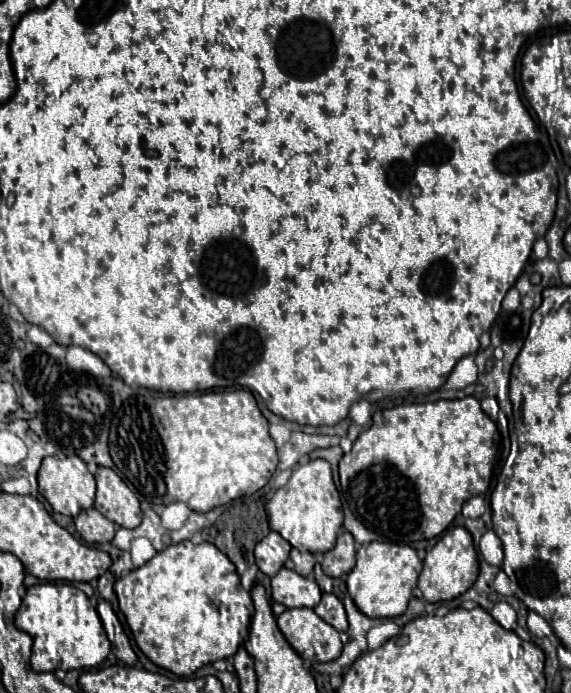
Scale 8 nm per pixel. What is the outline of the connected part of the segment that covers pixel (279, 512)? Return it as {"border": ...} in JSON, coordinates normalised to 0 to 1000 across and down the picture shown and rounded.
{"border":[[[543,664],[536,672],[515,675],[501,701],[487,704],[466,727],[473,762],[529,797],[574,797],[585,791],[601,758],[599,724],[581,693],[571,664]]]}

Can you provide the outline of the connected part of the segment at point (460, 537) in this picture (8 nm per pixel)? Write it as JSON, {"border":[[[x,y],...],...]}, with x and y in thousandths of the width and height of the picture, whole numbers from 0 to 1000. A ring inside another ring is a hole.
{"border":[[[795,759],[781,765],[764,788],[746,799],[743,820],[736,825],[730,848],[739,866],[751,870],[769,870],[771,866],[792,866],[806,857],[813,857],[823,843],[837,834],[837,799],[827,785],[827,773],[816,762]]]}

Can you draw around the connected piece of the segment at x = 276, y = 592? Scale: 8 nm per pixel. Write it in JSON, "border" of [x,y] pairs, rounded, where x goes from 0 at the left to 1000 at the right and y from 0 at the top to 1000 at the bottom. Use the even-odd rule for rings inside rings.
{"border":[[[490,820],[473,846],[480,869],[497,872],[501,877],[550,877],[564,863],[564,854],[546,834],[525,831],[504,820]]]}

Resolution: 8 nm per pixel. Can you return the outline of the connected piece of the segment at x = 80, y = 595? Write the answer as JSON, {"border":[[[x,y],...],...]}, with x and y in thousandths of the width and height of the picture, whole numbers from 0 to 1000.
{"border":[[[112,840],[53,846],[28,883],[28,906],[53,915],[60,924],[53,961],[63,970],[95,970],[102,964],[165,964],[193,944],[193,926],[168,877],[144,851]]]}

